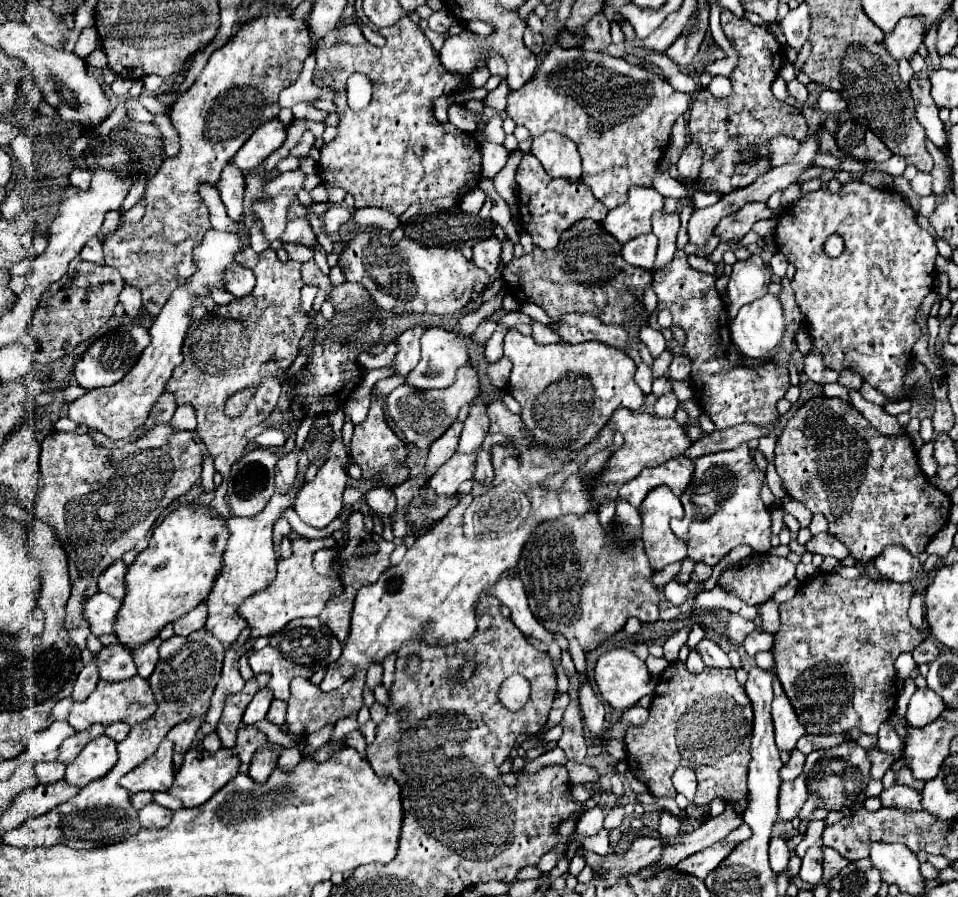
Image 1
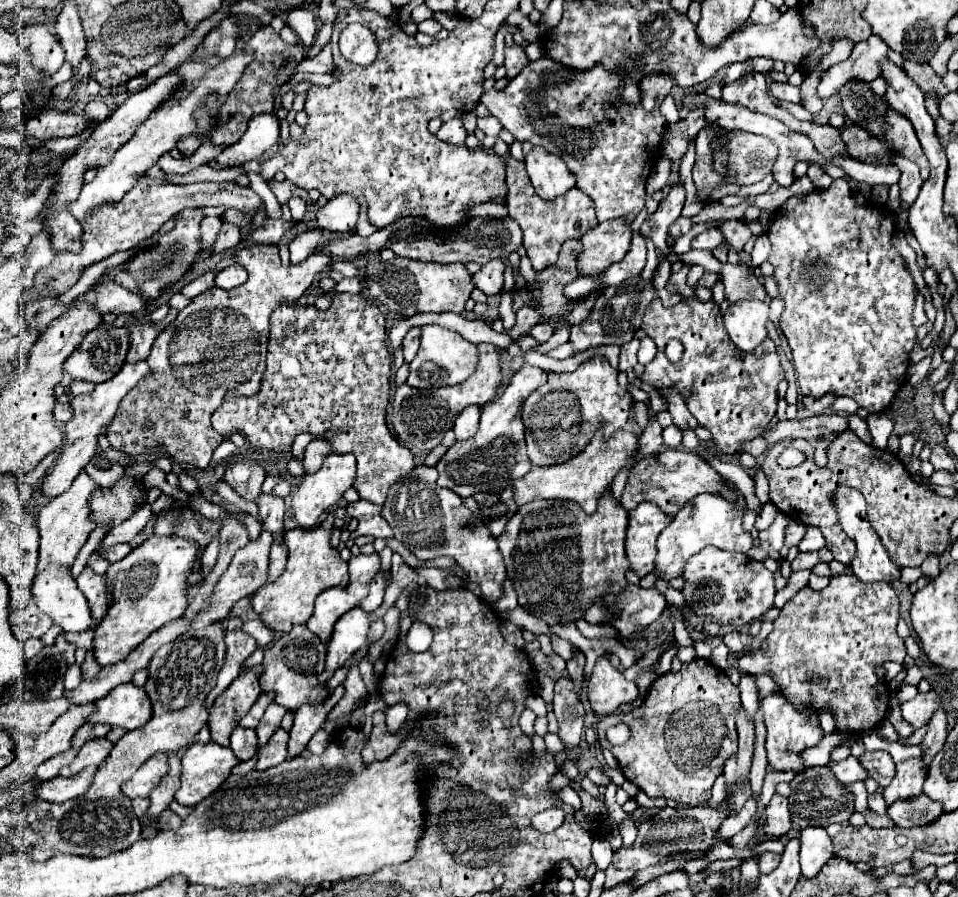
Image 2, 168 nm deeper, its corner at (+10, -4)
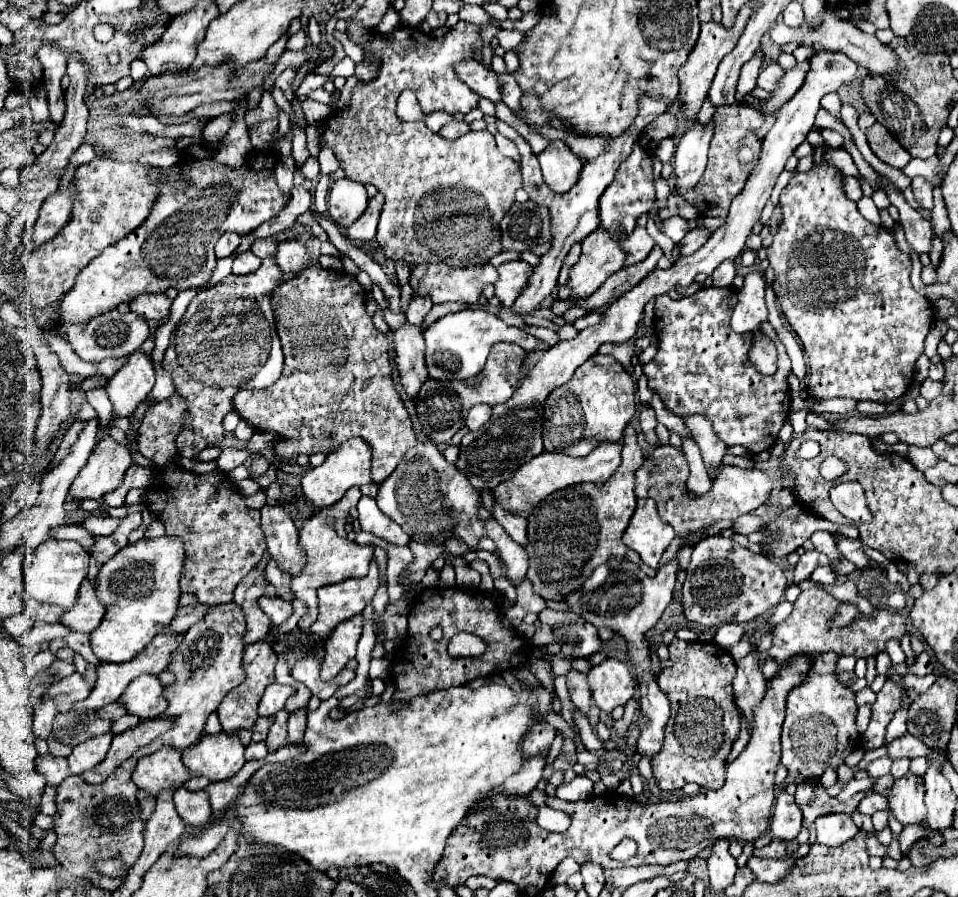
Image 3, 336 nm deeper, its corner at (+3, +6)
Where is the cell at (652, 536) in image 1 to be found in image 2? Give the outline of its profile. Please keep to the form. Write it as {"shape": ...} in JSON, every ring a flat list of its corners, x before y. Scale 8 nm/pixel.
{"shape":[[642,501,634,511,628,513,628,517,626,555,632,571,644,577,654,569,656,563,656,539,674,517,664,515,664,511,650,501]]}

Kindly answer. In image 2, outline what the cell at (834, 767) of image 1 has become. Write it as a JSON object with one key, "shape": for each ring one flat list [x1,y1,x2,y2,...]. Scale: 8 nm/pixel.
{"shape":[[810,767,802,773,798,773,792,781,790,781,792,793,788,797,790,801,790,813,792,813,792,821,798,823,802,829,804,827,812,827,812,825,820,825,820,827,828,827,832,823,842,823,846,819,850,819,850,815,854,813,854,793,846,789,844,783,840,783,836,777,824,773,824,777,816,777,816,767]]}

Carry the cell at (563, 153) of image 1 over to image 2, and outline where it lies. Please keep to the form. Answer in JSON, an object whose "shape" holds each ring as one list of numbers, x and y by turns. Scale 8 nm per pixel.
{"shape":[[534,147,524,157,524,163,528,177,542,199,560,197,576,185,576,179,568,171,566,163,558,155,546,151,544,147]]}

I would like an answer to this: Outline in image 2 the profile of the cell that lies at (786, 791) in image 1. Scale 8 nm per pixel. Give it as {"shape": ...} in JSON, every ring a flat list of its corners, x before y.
{"shape":[[774,795,772,801,766,807,766,823,764,833,770,837,782,837,790,829,790,811,788,811,788,799,782,795]]}

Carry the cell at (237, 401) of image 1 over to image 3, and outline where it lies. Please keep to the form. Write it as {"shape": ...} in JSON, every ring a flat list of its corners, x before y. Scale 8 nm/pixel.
{"shape":[[313,263,313,265,307,265,305,269,301,269,293,279,289,281,283,281,277,291,271,293,271,305,273,305,273,313,275,313,275,319,279,319,281,325,277,325,277,335,281,339,281,345,283,345,283,353,285,353,285,367,283,367,283,375,279,377,279,381,275,385,271,385,269,389,261,389,261,391,239,391,237,397,233,397,233,407,235,411,257,431,271,431,275,435,281,437,281,443,275,447,275,453,279,457,293,457,293,455,311,455,311,453,329,453,333,447,337,447,339,443,351,439,351,437,363,437,371,447,373,447,373,481,379,485,383,483,393,471,395,467,401,463,403,455,407,449,411,449,413,445,417,445,417,439,415,439,415,433,411,429,411,419,409,419,409,413,403,405,403,401,399,399,399,393,397,393,397,387,393,383,393,349,391,349,391,339,389,335,383,335,375,329,371,317,367,315,365,311,365,289,359,285,359,281,349,275,349,273,339,273,339,271,331,271,331,269,323,269,319,263]]}

